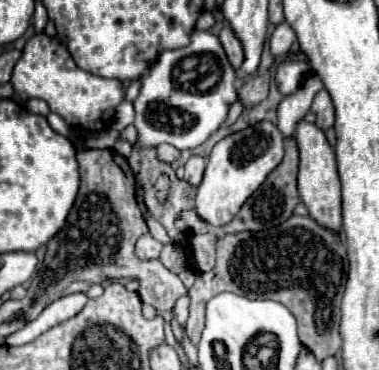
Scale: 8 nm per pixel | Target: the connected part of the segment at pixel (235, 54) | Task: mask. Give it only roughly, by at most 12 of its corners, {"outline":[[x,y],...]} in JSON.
{"outline":[[230,27],[220,31],[224,51],[238,71],[244,61],[244,49]]}

